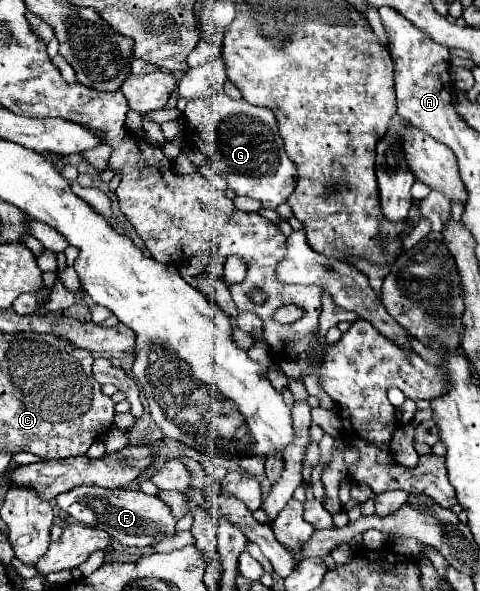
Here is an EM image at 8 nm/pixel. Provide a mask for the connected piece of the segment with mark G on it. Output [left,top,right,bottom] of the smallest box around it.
[187,91,297,209]

